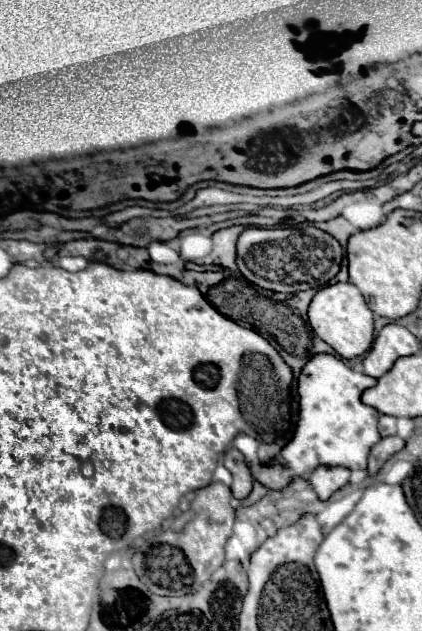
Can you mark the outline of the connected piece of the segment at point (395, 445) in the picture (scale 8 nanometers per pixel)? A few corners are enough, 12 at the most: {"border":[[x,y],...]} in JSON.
{"border":[[397,435],[381,439],[369,453],[367,473],[383,467],[405,447]]}

